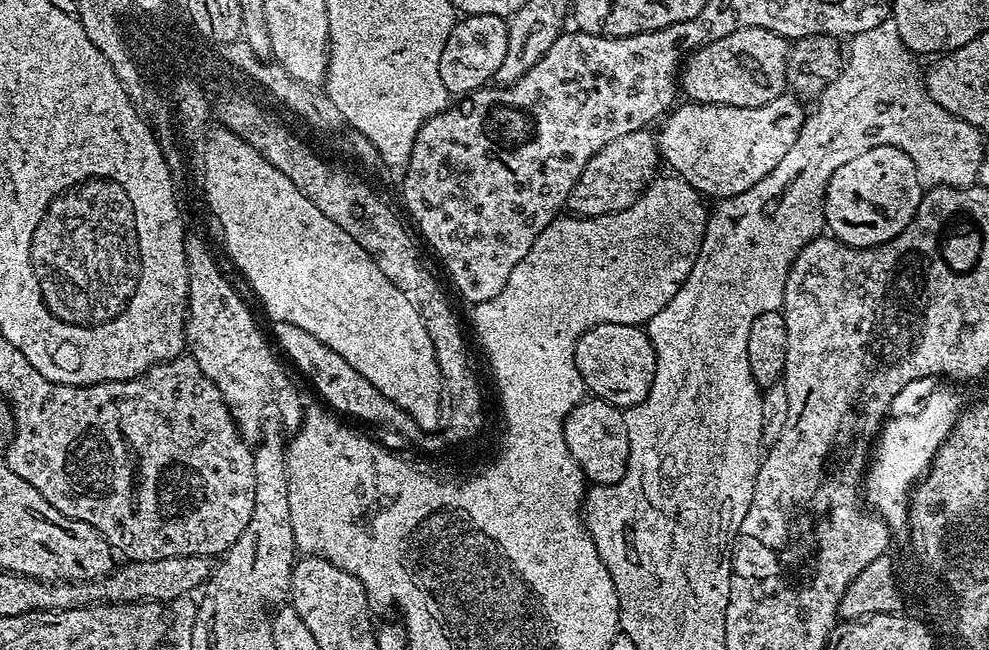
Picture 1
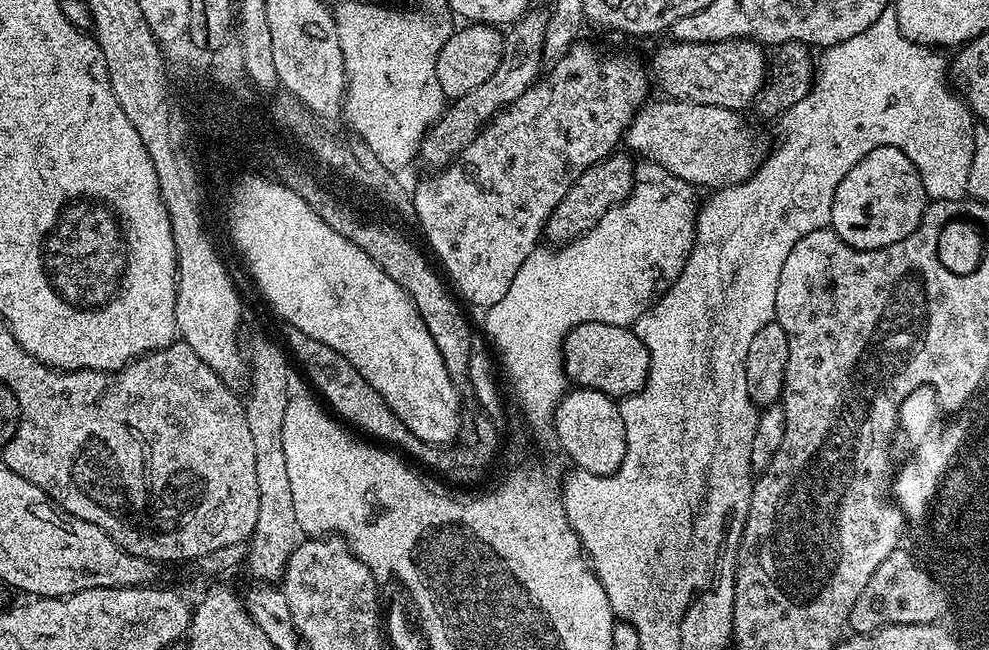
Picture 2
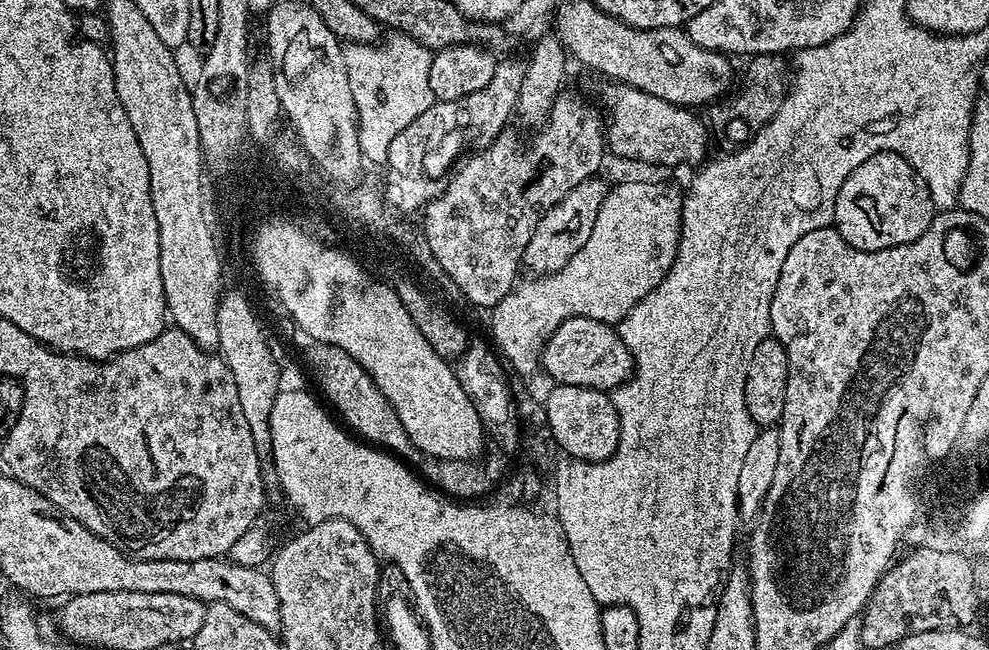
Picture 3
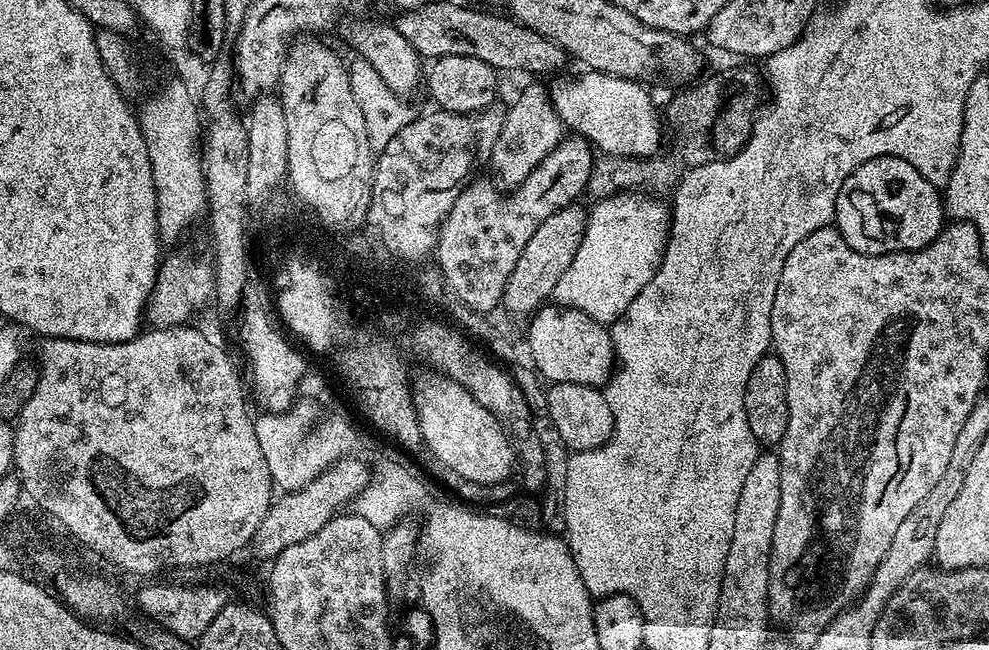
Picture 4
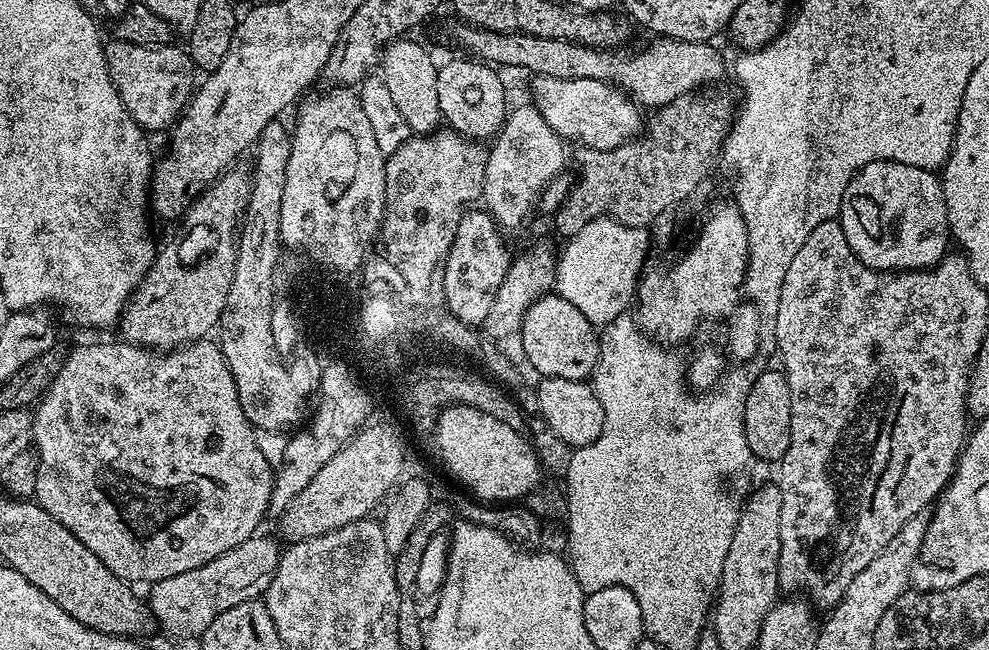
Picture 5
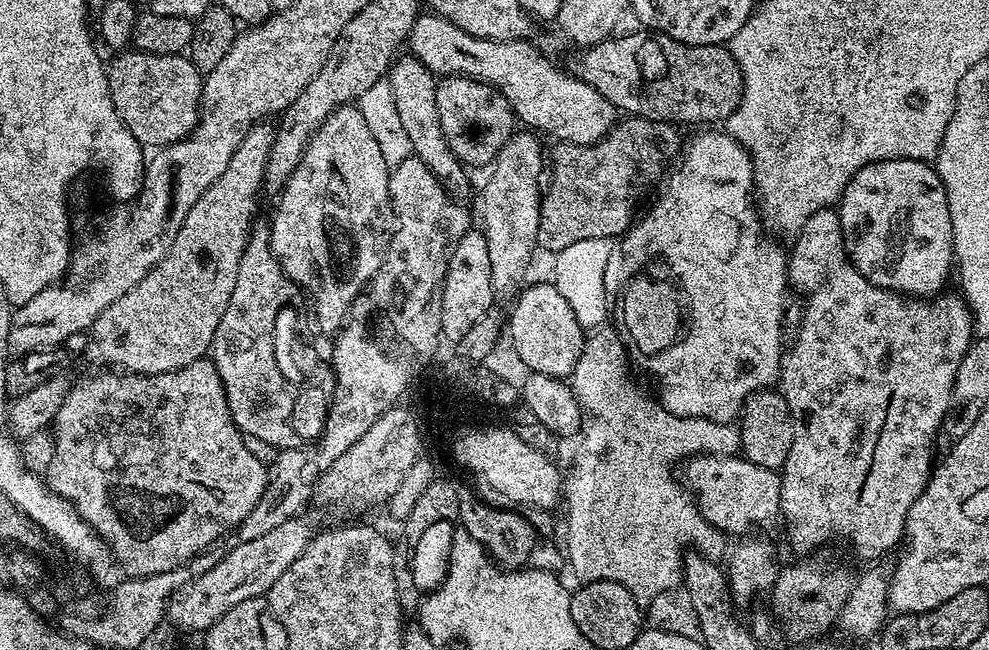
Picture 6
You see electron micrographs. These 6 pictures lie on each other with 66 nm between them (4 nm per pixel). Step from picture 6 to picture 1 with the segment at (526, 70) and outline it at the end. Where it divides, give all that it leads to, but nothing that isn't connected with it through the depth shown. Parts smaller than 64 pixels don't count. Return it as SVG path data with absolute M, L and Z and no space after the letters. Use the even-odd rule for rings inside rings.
M792 94L774 98L766 102L766 106L749 108L695 102L684 102L684 105L681 103L664 116L659 125L661 128L656 136L656 146L660 150L661 161L665 165L669 164L672 167L669 169L681 180L694 186L696 192L705 197L713 196L713 201L716 202L728 200L731 196L742 194L750 190L750 186L762 182L762 178L766 178L766 174L770 174L770 170L774 170L774 166L778 166L778 162L786 158L790 146L798 142L798 134L806 119L806 108L799 103L803 104Z

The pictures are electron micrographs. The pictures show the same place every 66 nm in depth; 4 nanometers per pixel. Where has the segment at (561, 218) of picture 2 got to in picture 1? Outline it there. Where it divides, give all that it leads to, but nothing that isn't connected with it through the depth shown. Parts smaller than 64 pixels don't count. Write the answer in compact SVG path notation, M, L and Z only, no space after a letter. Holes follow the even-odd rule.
M641 130L622 134L622 138L614 138L614 142L602 146L602 150L586 162L586 170L582 170L578 182L574 182L574 190L568 195L567 211L581 217L604 216L607 212L626 210L652 183L657 175L656 167L661 167L661 164L653 133Z

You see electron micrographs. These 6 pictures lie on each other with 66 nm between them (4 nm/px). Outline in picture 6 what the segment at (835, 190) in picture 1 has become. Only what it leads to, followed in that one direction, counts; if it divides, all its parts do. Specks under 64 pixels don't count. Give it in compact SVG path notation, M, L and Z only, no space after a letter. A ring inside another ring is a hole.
M880 160L858 170L838 201L844 246L854 267L880 288L891 288L916 298L931 298L945 291L944 283L954 272L950 206L935 167L923 160Z

